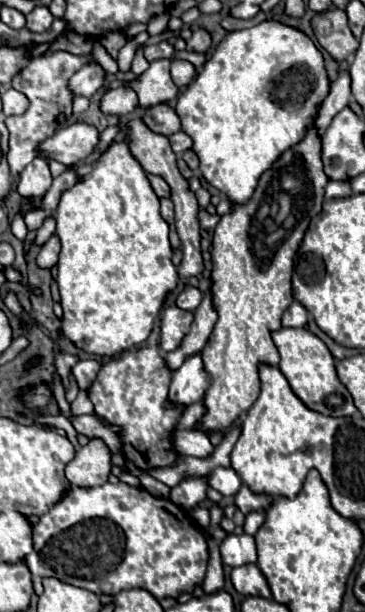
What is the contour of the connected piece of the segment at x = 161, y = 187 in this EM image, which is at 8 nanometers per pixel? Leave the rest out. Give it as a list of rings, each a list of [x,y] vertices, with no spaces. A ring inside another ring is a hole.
[[[147,174],[147,178],[149,178],[149,182],[151,182],[153,192],[155,192],[159,198],[169,198],[169,186],[167,186],[167,182],[165,182],[163,178],[157,178],[157,176],[153,176],[153,174]]]

